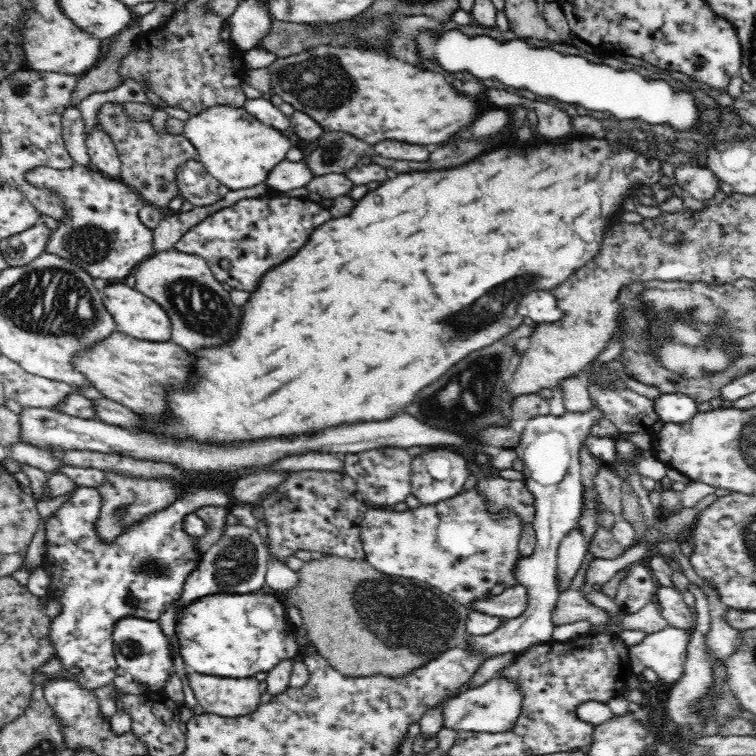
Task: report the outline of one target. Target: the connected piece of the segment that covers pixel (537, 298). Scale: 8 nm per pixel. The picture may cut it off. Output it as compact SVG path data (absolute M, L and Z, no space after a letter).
M532 291L518 302L517 314L531 318L536 324L553 323L562 318L557 300L550 291Z

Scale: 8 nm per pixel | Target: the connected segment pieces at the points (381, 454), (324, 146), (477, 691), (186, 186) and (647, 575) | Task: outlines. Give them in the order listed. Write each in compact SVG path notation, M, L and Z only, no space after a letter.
M383 447L359 454L344 455L343 459L345 473L352 476L357 490L362 492L375 508L388 508L398 502L406 502L406 498L412 494L410 490L412 456L406 450Z
M323 132L312 146L314 150L303 158L312 177L345 175L347 169L358 165L362 156L374 154L372 146L344 132Z
M492 678L480 688L466 688L448 699L441 710L442 726L446 730L456 730L463 734L489 734L510 730L520 716L522 699L517 684L507 678Z
M199 160L184 161L175 169L175 183L179 188L179 194L194 206L214 204L217 200L224 198L229 191L228 186L224 186L222 182L213 178Z
M645 562L629 565L630 576L618 586L618 594L614 599L623 615L640 612L654 596L659 582L645 566Z

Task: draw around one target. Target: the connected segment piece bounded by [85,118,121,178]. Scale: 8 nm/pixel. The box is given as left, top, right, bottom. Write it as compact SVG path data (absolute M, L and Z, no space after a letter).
M98 118L87 132L85 143L88 153L92 157L92 164L97 168L97 171L108 177L118 178L121 174L121 161L116 150L116 143L112 141L110 134L104 131Z

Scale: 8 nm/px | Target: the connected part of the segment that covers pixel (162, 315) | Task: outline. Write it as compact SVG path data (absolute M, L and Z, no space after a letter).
M108 283L102 291L104 306L112 315L118 332L133 339L144 339L150 342L168 342L170 340L172 324L170 324L169 316L166 316L166 311L151 298L144 296L135 288L120 283Z

